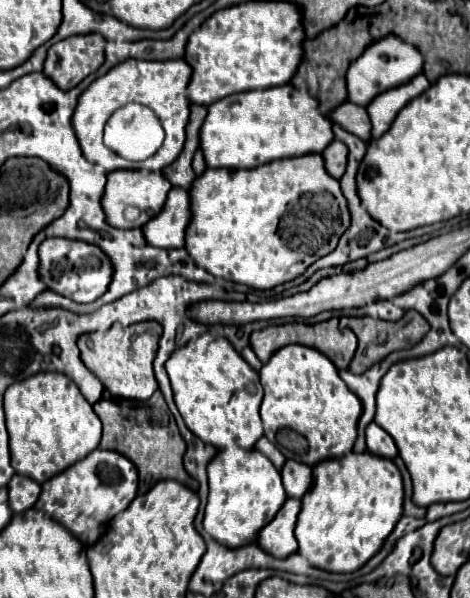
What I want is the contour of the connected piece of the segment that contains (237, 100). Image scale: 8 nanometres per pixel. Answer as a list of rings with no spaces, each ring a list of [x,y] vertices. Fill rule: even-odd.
[[[289,83],[273,89],[227,95],[209,107],[209,115],[201,127],[201,149],[207,167],[225,167],[225,169],[251,169],[283,157],[321,153],[331,141],[333,141],[331,121],[325,115],[321,115],[321,111],[317,111],[317,99],[313,99],[309,91],[297,91],[289,87]]]

